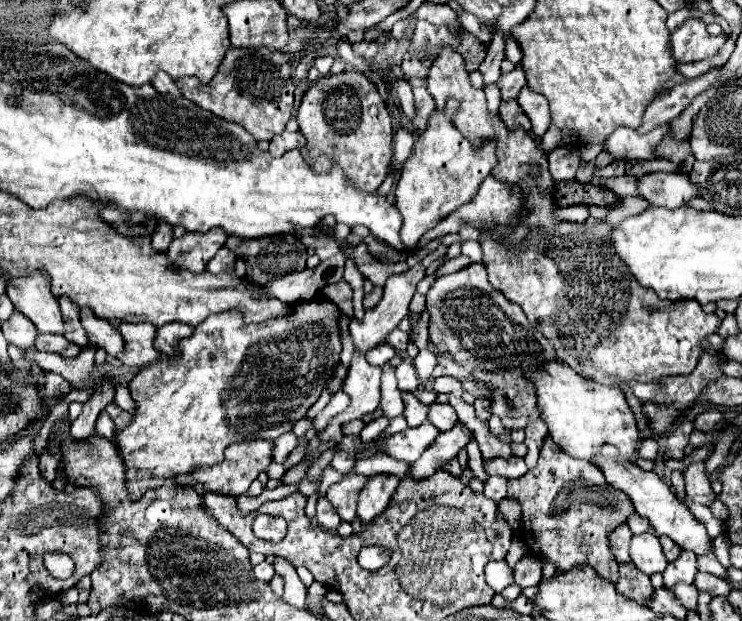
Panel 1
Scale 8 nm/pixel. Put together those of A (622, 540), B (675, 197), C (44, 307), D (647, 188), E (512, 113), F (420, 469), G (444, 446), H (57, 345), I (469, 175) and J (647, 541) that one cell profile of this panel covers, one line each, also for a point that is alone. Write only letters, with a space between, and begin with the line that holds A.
A
B D
C
E
F G
H
I
J

